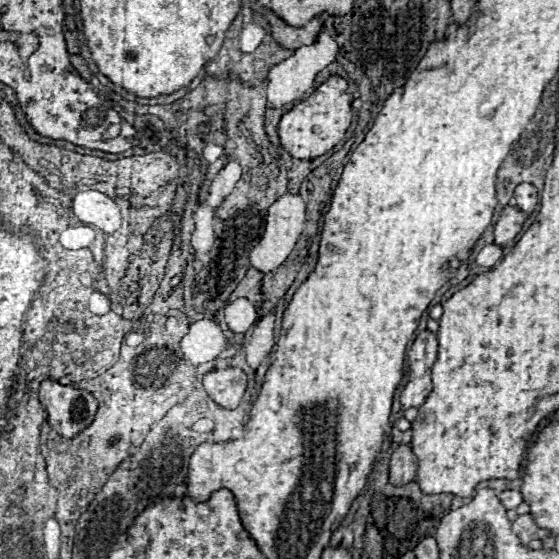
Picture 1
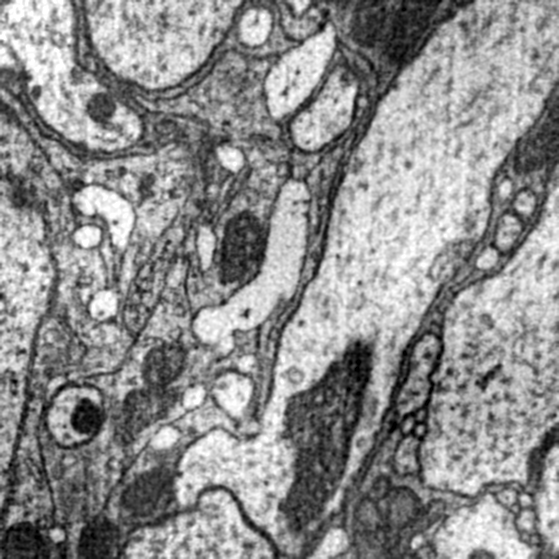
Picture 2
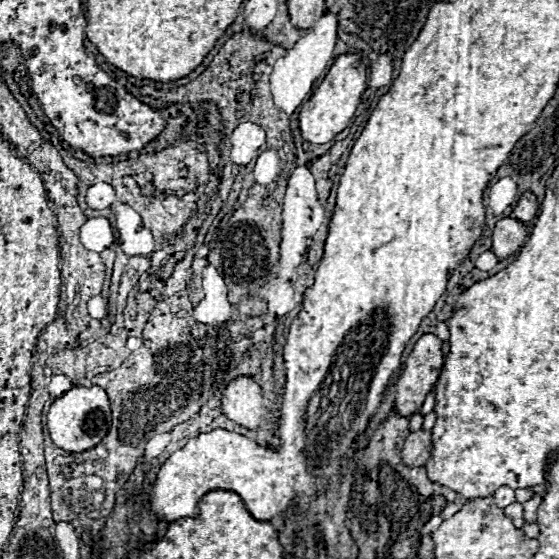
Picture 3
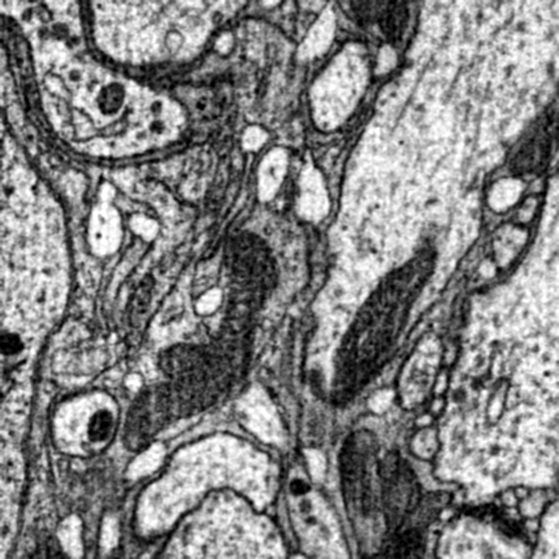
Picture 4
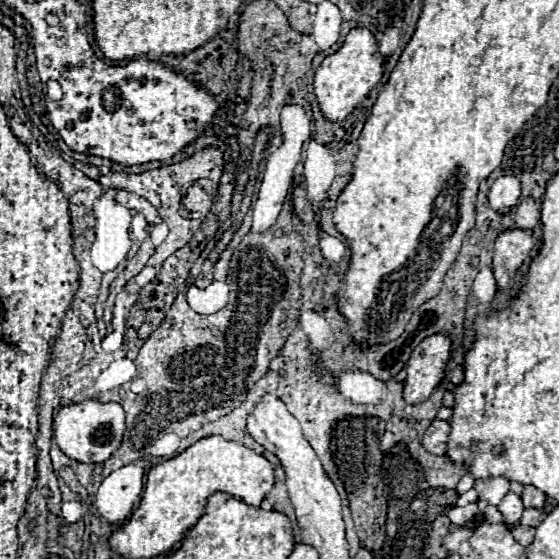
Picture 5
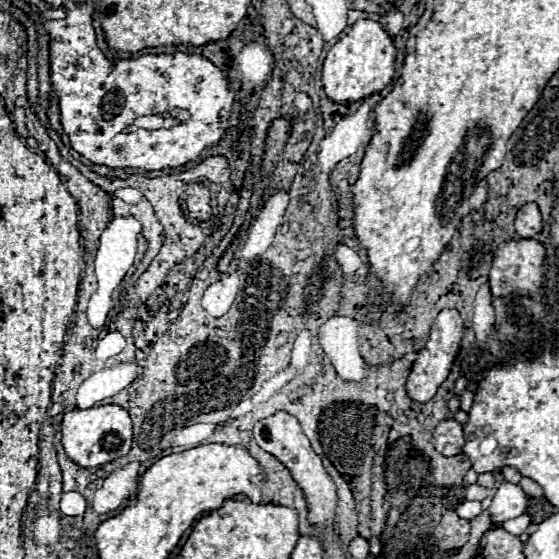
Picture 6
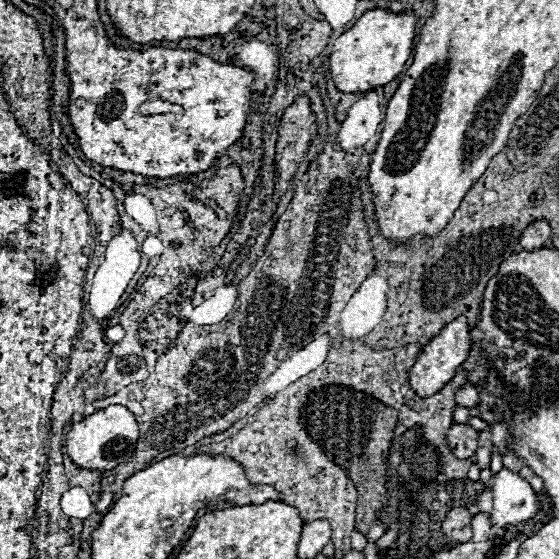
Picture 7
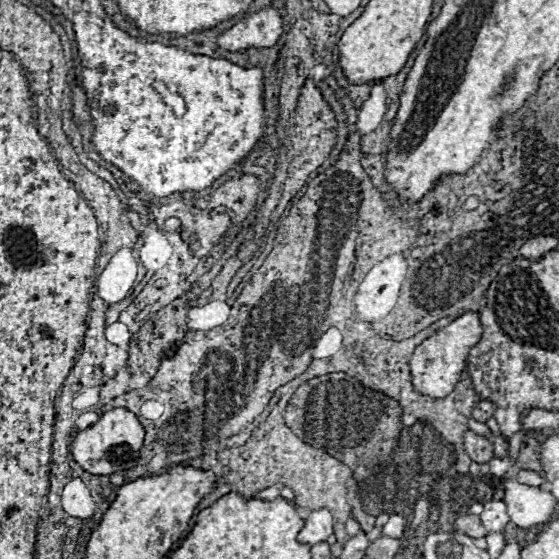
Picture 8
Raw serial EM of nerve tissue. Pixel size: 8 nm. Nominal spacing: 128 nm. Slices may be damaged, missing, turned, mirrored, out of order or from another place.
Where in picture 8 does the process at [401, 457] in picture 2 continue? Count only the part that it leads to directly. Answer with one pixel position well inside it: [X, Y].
[479, 448]

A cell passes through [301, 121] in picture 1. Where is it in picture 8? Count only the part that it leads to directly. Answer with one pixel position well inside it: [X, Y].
[378, 44]

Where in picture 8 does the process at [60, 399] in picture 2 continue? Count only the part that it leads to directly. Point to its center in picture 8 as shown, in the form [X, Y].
[115, 443]

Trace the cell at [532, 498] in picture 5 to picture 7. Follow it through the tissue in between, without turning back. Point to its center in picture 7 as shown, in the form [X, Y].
[536, 482]

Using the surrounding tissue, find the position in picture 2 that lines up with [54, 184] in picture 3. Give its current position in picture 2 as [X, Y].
[54, 184]

